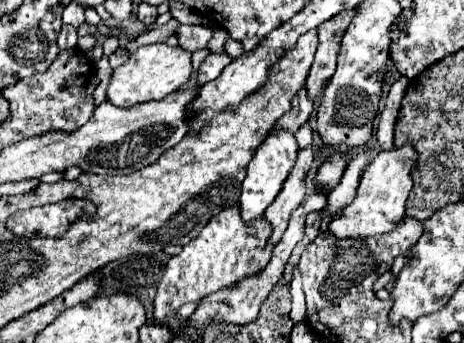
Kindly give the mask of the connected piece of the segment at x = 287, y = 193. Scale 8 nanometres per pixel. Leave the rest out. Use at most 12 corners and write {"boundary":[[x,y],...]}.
{"boundary":[[298,150],[282,192],[264,212],[272,224],[266,246],[276,246],[290,214],[304,202],[312,150]]}

